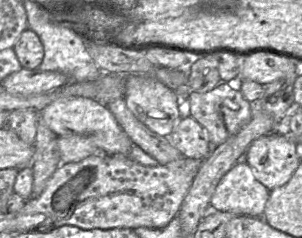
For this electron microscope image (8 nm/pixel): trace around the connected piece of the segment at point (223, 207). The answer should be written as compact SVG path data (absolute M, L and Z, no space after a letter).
M238 161L220 180L210 200L211 211L230 212L262 218L270 191L255 177L253 170L244 161Z

